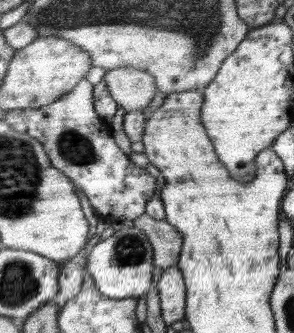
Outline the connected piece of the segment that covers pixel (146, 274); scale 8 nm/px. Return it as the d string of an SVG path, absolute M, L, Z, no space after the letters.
M126 227L91 247L86 261L86 274L95 280L101 295L108 296L109 299L140 298L152 287L154 258L155 251L148 235L141 228Z

